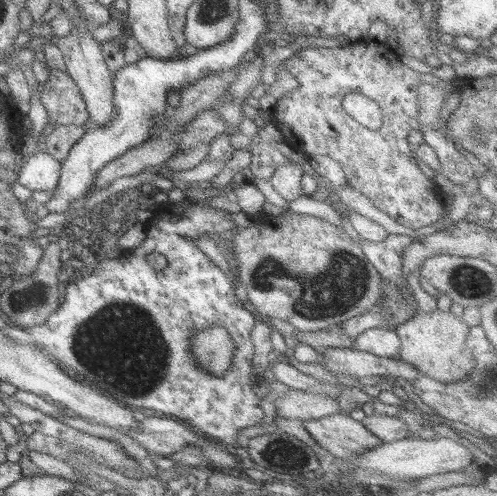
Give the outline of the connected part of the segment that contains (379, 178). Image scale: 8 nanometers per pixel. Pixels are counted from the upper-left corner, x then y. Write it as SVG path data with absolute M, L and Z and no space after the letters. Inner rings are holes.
M367 39L351 42L343 47L338 45L331 48L312 46L300 49L284 61L287 70L298 85L277 98L268 113L270 122L282 135L282 142L294 150L296 157L305 159L327 156L331 158L340 165L348 186L358 191L374 207L398 224L416 230L439 221L444 210L441 200L442 192L416 166L407 136L409 132L419 130L417 88L421 84L443 86L447 84L447 81L437 78L431 72L418 73L400 63L399 57L384 43ZM349 92L366 96L379 106L381 125L376 130L368 130L362 125L353 123L342 110L342 97Z

